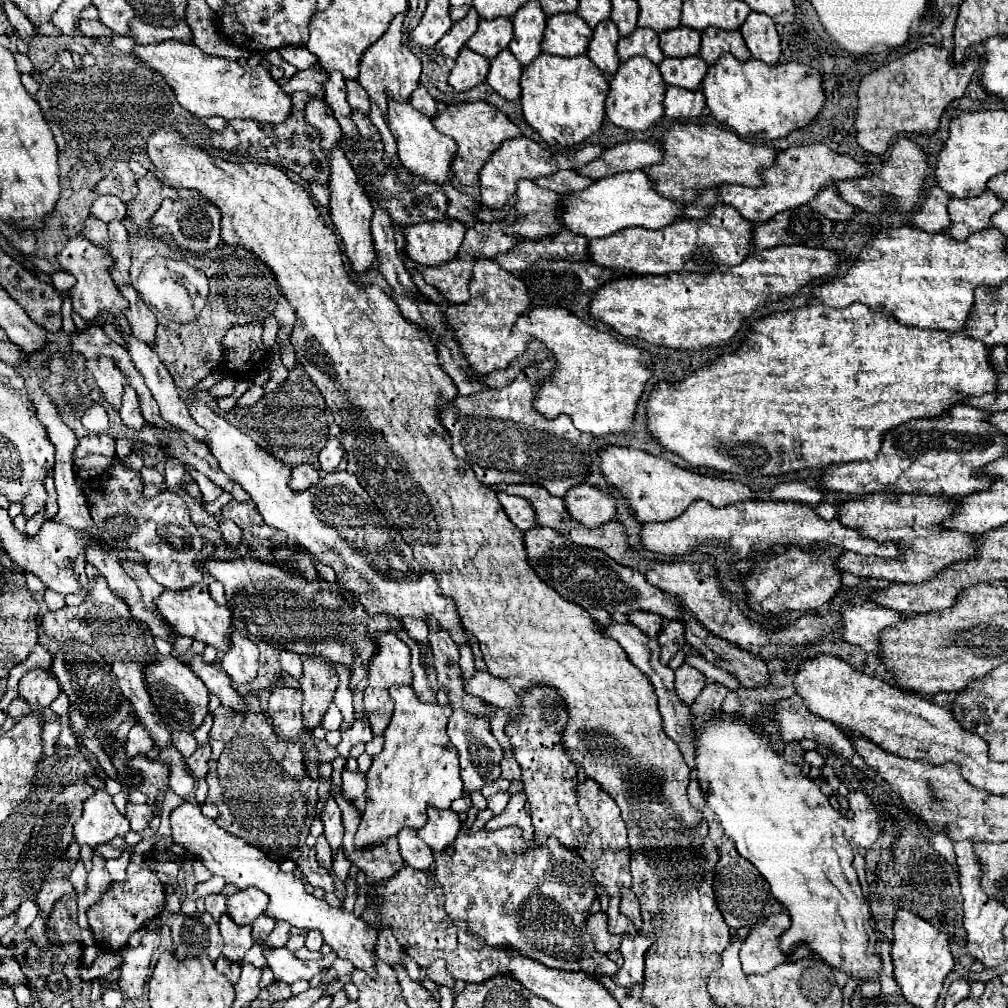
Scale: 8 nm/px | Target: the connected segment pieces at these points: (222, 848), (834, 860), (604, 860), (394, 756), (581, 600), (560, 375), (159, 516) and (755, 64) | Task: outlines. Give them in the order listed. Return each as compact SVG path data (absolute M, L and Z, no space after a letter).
M183 802L181 806L177 806L171 812L171 828L173 828L173 834L171 834L173 842L183 844L215 876L223 876L229 884L237 886L239 890L251 888L251 886L263 890L269 896L265 916L273 918L275 922L279 920L289 922L291 926L301 930L319 930L325 942L337 954L337 958L351 960L355 968L365 970L371 978L377 976L375 956L373 956L375 944L377 944L377 930L371 928L371 924L365 926L361 918L355 918L353 914L343 912L341 908L331 908L325 900L317 900L313 894L307 894L299 878L295 878L293 874L283 874L279 870L279 864L269 860L267 854L263 854L259 848L219 828L213 822L213 818L207 818L201 814L201 808L197 802Z
M717 714L717 716L713 716L711 720L707 720L707 722L703 724L701 732L697 732L697 742L695 742L695 744L697 744L697 754L695 754L697 770L691 772L691 778L695 778L695 780L701 782L703 790L705 790L705 794L707 794L707 806L715 812L715 816L717 816L717 820L719 820L723 832L725 832L725 836L731 838L731 840L737 844L739 854L741 854L745 860L749 860L749 862L759 870L759 874L767 880L773 898L785 908L785 912L787 912L789 918L791 918L791 928L787 928L787 930L781 934L781 938L779 938L779 948L789 956L789 954L795 950L797 944L805 944L805 946L811 950L811 954L815 954L815 956L821 958L821 962L827 962L827 966L831 966L831 968L843 970L845 974L849 974L851 978L857 978L859 982L879 980L879 972L881 972L883 960L881 960L881 954L875 950L877 932L875 932L873 922L871 922L871 920L873 920L871 908L869 908L869 904L867 904L867 900L865 900L865 896L863 896L861 884L859 884L859 880L857 880L857 872L855 872L855 868L853 868L853 850L851 850L851 846L849 846L849 840L843 836L843 826L841 826L841 824L845 822L845 816L843 816L841 812L837 812L837 810L829 804L827 796L819 790L819 786L817 786L809 776L803 776L803 774L801 774L801 770L799 770L797 764L787 764L787 760L771 748L771 742L769 742L767 736L763 736L763 734L759 734L759 732L753 732L751 722L745 720L745 718L737 718L735 714Z
M585 780L583 784L577 786L577 806L579 806L581 814L587 818L587 824L591 826L591 834L587 838L587 844L583 848L579 848L579 852L583 854L583 860L587 860L587 864L591 864L591 870L593 870L597 884L601 884L611 898L609 910L607 910L609 932L621 934L621 936L635 934L633 922L619 912L619 890L631 888L631 872L629 872L629 852L631 850L627 844L627 830L621 820L619 806L593 780Z
M391 686L389 694L395 702L395 712L393 712L389 728L383 734L385 746L381 754L373 758L373 764L365 776L367 806L365 806L365 812L361 814L361 824L355 834L355 842L353 842L357 850L385 844L391 836L397 836L403 828L411 828L411 830L423 828L427 806L445 810L451 806L455 798L463 796L463 782L459 776L459 754L455 746L449 742L449 736L445 730L447 720L451 716L451 708L441 706L441 704L423 704L415 696L411 686Z
M531 528L525 534L525 548L527 548L527 560L531 568L535 568L537 576L545 580L547 586L551 586L561 598L579 604L583 608L603 608L607 612L631 612L631 610L643 610L643 612L657 612L659 616L667 616L669 620L681 620L681 602L667 592L661 592L659 588L651 586L643 572L627 568L605 556L603 552L587 546L573 544L565 540L559 532L553 532L551 528Z
M531 308L523 312L513 332L529 334L539 340L555 358L557 368L545 378L535 394L533 408L545 418L567 414L573 426L591 436L619 434L631 430L637 400L645 380L651 376L651 356L631 344L623 344L609 332L599 332L581 322L567 308Z
M115 458L113 464L99 476L83 486L89 514L97 526L97 536L111 548L137 550L147 560L149 574L167 590L185 590L203 580L197 568L197 554L203 548L199 530L189 518L185 500L169 490L153 498L143 496L143 480L137 470L131 470L123 460Z
M731 54L721 56L713 66L709 66L701 92L719 124L729 126L743 138L759 134L761 140L777 140L807 126L825 102L821 76L811 66L799 62L769 66L755 58L739 62Z

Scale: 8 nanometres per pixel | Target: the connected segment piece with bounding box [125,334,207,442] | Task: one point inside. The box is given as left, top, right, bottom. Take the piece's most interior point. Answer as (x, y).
(173, 410)

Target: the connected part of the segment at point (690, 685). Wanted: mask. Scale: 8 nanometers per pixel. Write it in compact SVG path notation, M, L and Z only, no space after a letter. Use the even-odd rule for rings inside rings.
M681 664L677 670L675 670L675 692L679 696L679 700L687 706L691 706L697 698L697 694L703 690L705 686L705 674L695 670L693 666L689 664Z

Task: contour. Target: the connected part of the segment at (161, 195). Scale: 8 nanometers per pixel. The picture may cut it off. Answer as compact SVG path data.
M148 172L145 178L137 180L137 186L139 186L139 194L133 202L127 204L127 214L129 218L139 224L141 228L153 228L149 224L149 218L157 212L161 200L171 199L178 200L179 195L176 189L162 182L162 186L159 186L159 180Z

